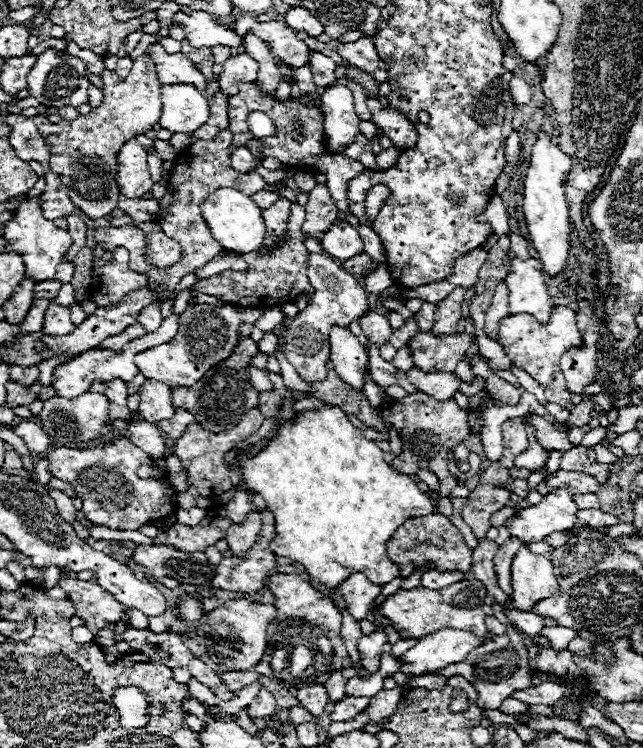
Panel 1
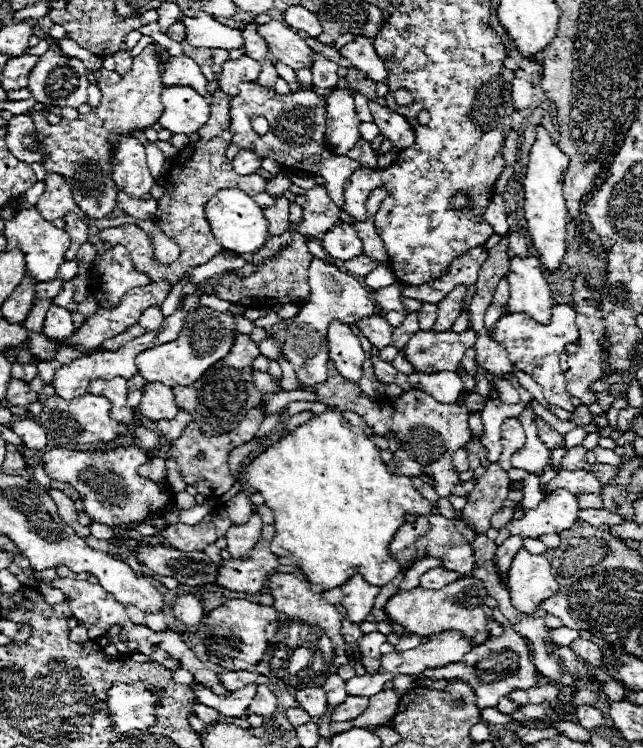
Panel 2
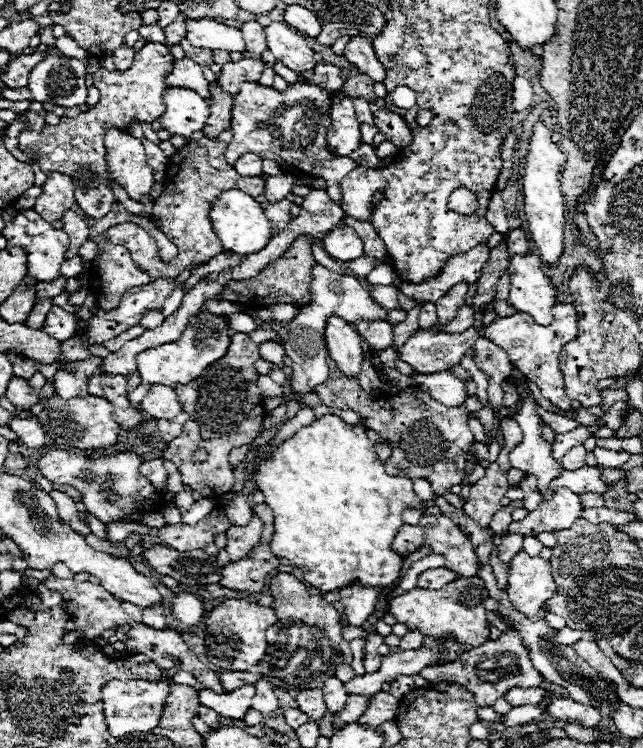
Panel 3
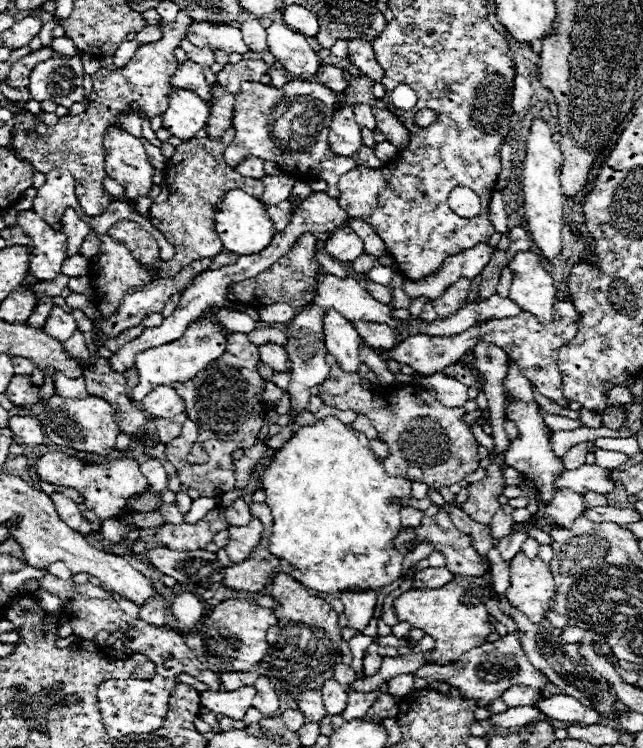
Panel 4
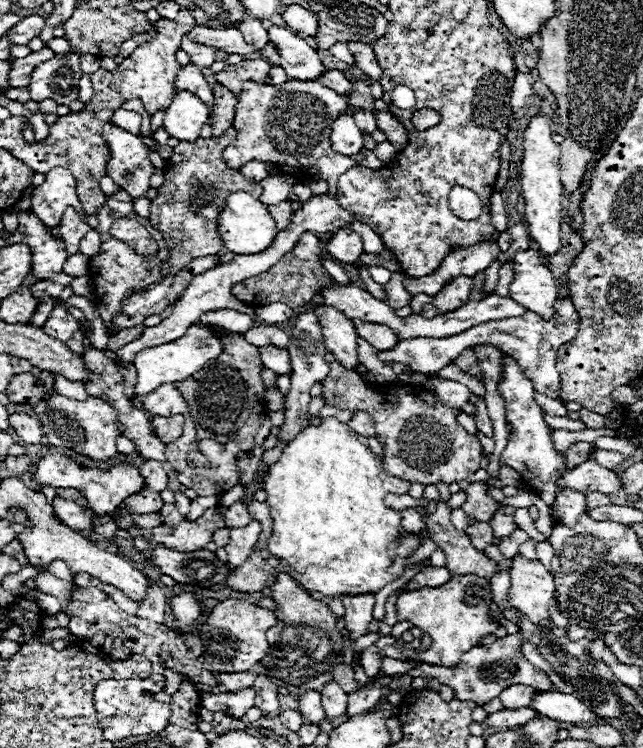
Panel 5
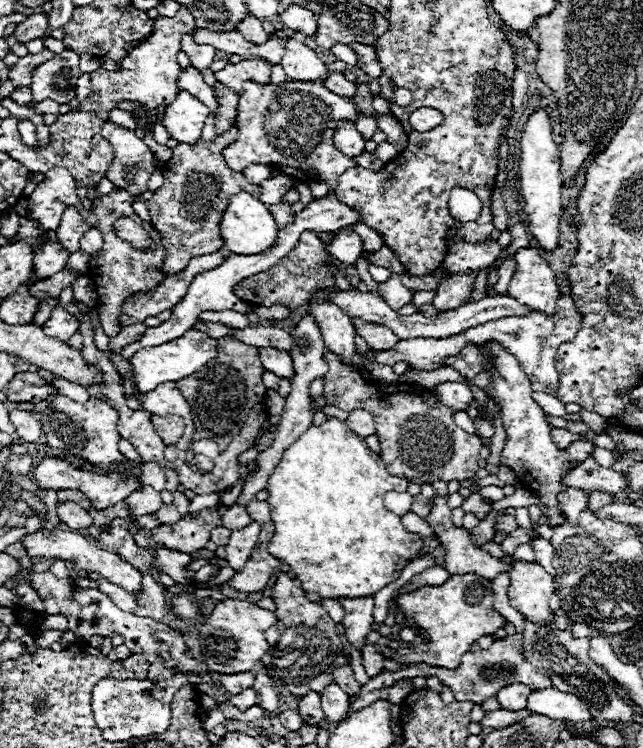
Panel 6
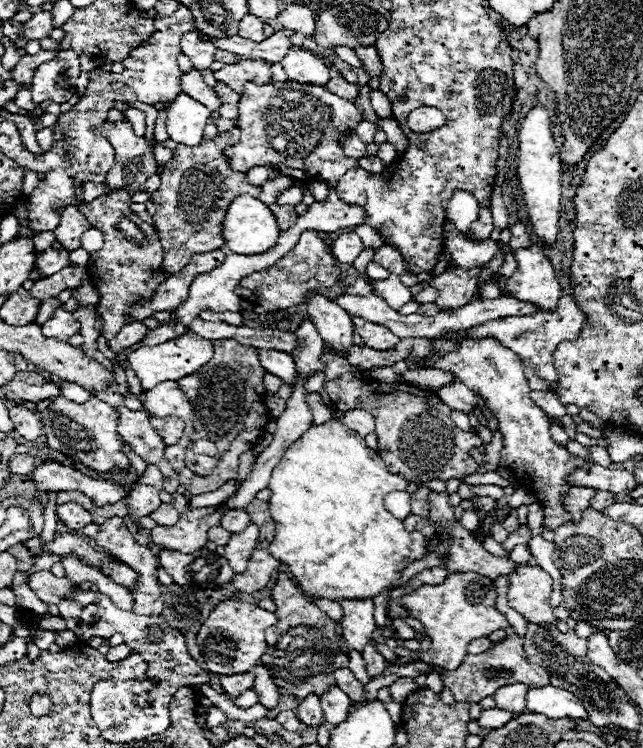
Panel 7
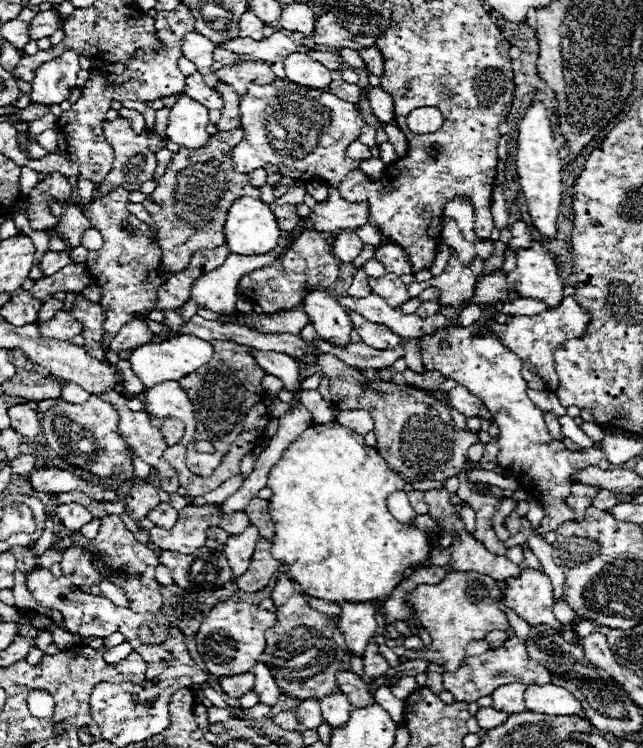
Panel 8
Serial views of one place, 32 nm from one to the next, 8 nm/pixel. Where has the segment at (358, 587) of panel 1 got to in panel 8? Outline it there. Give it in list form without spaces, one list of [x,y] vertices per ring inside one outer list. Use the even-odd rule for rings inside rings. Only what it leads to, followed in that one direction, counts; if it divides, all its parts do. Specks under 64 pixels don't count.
[[[340,602],[342,618],[338,620],[338,628],[344,634],[344,642],[348,650],[358,656],[364,654],[364,648],[370,644],[378,624],[374,620],[374,604],[372,602]]]

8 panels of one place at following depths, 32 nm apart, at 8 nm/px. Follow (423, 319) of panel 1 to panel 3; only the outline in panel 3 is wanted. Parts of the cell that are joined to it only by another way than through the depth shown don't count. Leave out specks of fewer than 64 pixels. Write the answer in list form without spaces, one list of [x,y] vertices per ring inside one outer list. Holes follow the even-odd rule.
[[[424,302],[422,312],[419,314],[419,326],[421,329],[429,329],[437,321],[436,307],[430,302]]]

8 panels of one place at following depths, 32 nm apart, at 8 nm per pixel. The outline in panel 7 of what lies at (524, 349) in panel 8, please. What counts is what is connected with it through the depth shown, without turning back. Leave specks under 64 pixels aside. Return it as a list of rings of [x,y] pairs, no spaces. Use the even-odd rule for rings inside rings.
[[[562,296],[562,300],[558,302],[558,308],[554,312],[536,312],[530,316],[508,316],[502,320],[490,320],[486,324],[470,328],[468,334],[474,340],[482,340],[482,338],[500,340],[502,346],[510,348],[522,360],[524,374],[526,374],[532,390],[556,394],[558,372],[554,368],[554,352],[556,352],[558,344],[562,344],[564,340],[574,340],[580,334],[584,320],[586,320],[586,316],[578,310],[574,298]]]

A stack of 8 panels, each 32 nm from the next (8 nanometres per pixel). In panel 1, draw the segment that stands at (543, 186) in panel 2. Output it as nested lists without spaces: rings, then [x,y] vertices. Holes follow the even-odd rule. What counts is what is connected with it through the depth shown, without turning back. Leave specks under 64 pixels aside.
[[[542,132],[532,148],[528,174],[524,178],[524,218],[526,230],[538,258],[548,276],[556,276],[564,270],[570,252],[570,216],[568,216],[568,200],[564,194],[564,182],[572,168],[572,160],[558,146],[550,142],[550,138]]]

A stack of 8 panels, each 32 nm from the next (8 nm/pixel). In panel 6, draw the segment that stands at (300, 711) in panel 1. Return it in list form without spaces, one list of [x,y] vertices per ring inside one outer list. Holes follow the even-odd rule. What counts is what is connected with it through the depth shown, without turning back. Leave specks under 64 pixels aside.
[[[284,710],[282,714],[278,714],[278,720],[282,722],[284,728],[288,728],[292,732],[298,732],[302,728],[302,718],[298,716],[296,710]]]

